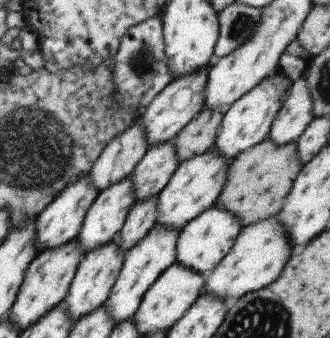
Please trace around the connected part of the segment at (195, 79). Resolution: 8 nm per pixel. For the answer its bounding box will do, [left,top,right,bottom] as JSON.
[140,63,212,147]

